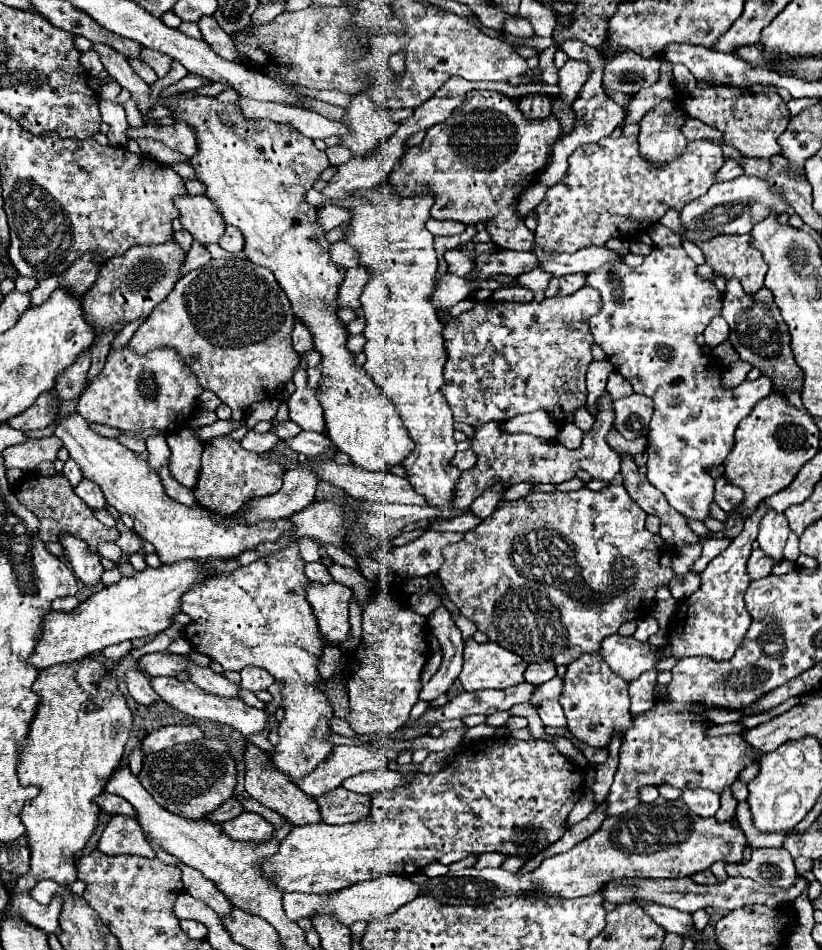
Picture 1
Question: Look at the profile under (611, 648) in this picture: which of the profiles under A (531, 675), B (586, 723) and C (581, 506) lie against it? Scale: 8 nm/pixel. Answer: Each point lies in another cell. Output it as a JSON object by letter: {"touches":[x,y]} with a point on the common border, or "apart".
{"A":"apart","B":{"touches":[611,669]},"C":{"touches":[606,638]}}

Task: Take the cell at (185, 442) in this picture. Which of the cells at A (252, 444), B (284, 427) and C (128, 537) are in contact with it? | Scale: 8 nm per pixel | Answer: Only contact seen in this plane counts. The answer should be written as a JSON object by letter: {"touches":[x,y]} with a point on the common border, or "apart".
{"A":"apart","B":"apart","C":"apart"}

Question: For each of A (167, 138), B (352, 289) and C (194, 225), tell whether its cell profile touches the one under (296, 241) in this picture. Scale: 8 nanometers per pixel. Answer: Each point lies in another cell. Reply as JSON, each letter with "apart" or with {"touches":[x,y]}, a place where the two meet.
{"A":{"touches":[195,134]},"B":{"touches":[337,291]},"C":{"touches":[216,208]}}

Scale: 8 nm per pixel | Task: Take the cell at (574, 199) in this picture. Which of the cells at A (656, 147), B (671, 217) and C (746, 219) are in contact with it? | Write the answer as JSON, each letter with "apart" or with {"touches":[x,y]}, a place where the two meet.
{"A":{"touches":[657,164]},"B":{"touches":[666,211]},"C":{"touches":[697,197]}}

